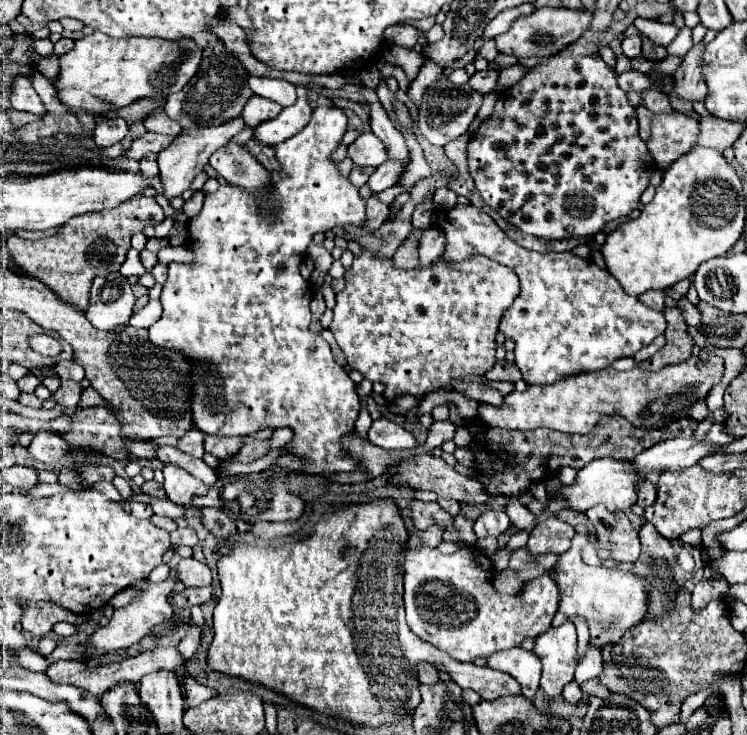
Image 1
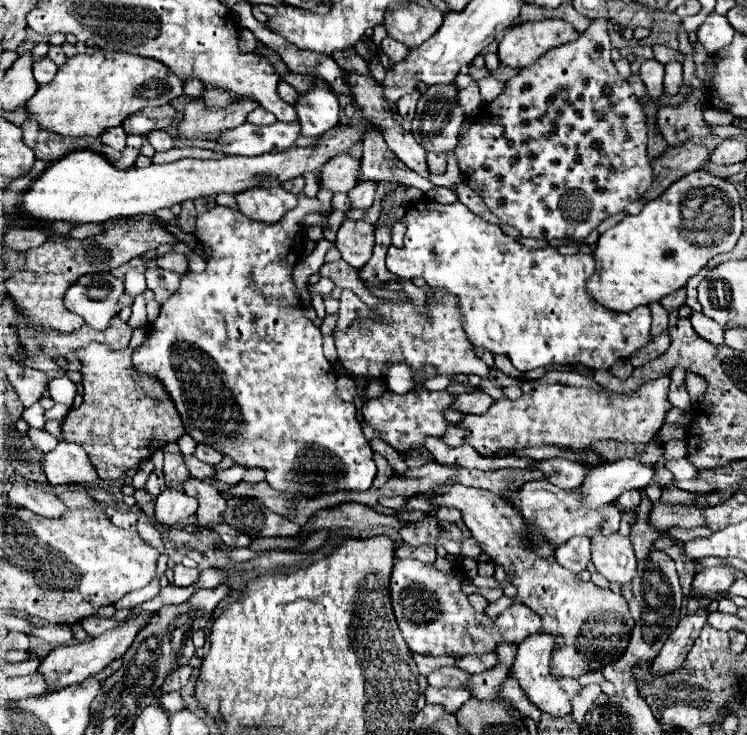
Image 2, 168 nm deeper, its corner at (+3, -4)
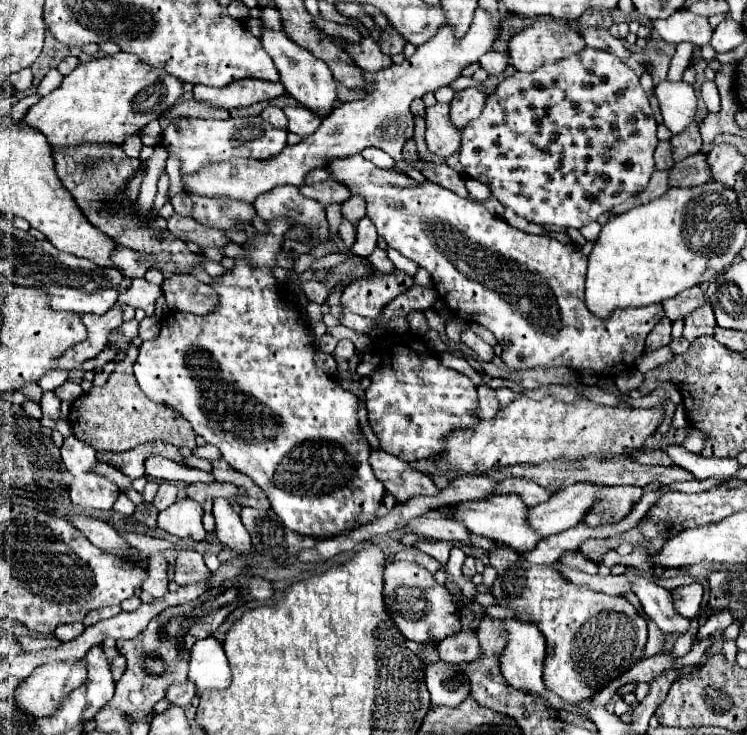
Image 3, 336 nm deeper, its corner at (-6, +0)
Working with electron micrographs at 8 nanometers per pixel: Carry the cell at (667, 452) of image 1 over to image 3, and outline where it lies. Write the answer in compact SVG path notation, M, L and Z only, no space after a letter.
M578 482L562 488L556 496L552 496L552 500L528 510L530 528L544 538L574 528L580 524L580 516L588 512L588 506L592 506L596 488L600 486L590 482Z

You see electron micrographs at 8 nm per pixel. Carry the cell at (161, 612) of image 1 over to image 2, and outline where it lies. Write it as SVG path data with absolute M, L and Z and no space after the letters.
M141 612L141 614L129 614L125 620L117 622L115 628L95 636L95 638L89 638L87 644L71 644L71 646L57 646L55 650L51 650L47 654L47 658L41 662L39 666L39 672L47 678L47 682L51 682L57 690L61 688L67 688L67 686L73 686L73 684L81 684L85 678L89 678L91 674L97 674L101 672L107 664L111 664L115 658L121 658L127 648L131 646L131 642L135 640L137 632L151 620L151 612Z

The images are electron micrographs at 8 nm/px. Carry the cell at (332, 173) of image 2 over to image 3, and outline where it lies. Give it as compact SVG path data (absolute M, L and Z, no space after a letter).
M326 180L326 182L314 184L314 186L304 184L304 186L300 186L300 194L320 202L324 208L328 204L342 204L350 196L348 188L344 188L342 184L336 184L336 180Z

